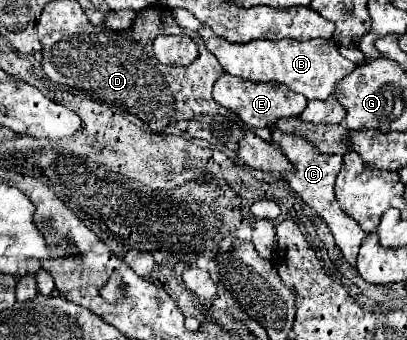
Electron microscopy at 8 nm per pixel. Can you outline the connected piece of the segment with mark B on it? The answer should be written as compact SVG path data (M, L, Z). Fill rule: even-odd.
M211 35L209 51L219 59L223 69L231 75L237 75L247 81L277 81L287 85L291 91L305 95L307 99L327 99L335 85L345 79L357 65L347 61L339 51L335 41L323 41L323 39L311 39L311 41L249 41L249 43L227 43L223 37Z

